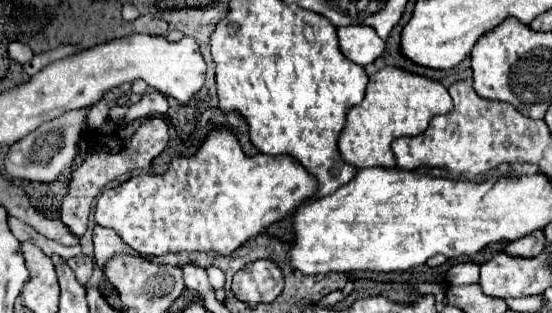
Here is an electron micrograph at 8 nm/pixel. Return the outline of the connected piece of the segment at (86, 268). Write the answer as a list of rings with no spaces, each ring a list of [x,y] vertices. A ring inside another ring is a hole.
[[[80,254],[80,256],[74,256],[74,258],[66,260],[66,264],[68,264],[68,266],[74,270],[76,278],[78,278],[82,284],[86,284],[86,282],[90,280],[92,270],[94,270],[94,260],[92,260],[90,256]]]

